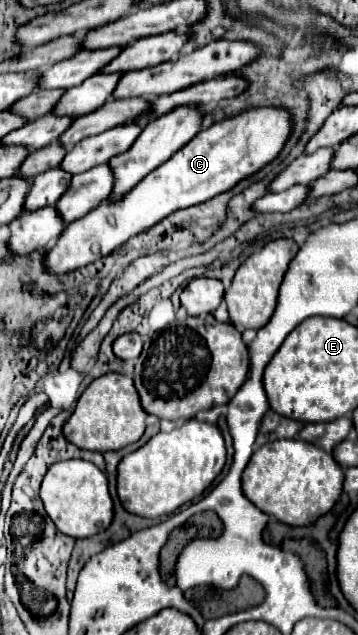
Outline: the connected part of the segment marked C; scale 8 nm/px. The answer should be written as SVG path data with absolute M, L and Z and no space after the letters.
M274 106L254 108L240 116L212 124L210 128L198 132L164 166L150 172L122 200L100 204L98 208L88 212L88 216L68 224L62 236L58 238L56 246L44 256L42 260L44 272L52 276L62 276L82 266L88 266L98 258L108 256L130 236L144 232L152 224L160 222L164 216L180 208L202 204L204 200L210 200L212 196L230 190L242 178L252 176L254 172L264 168L270 160L274 160L280 154L290 132L292 132L290 114Z

